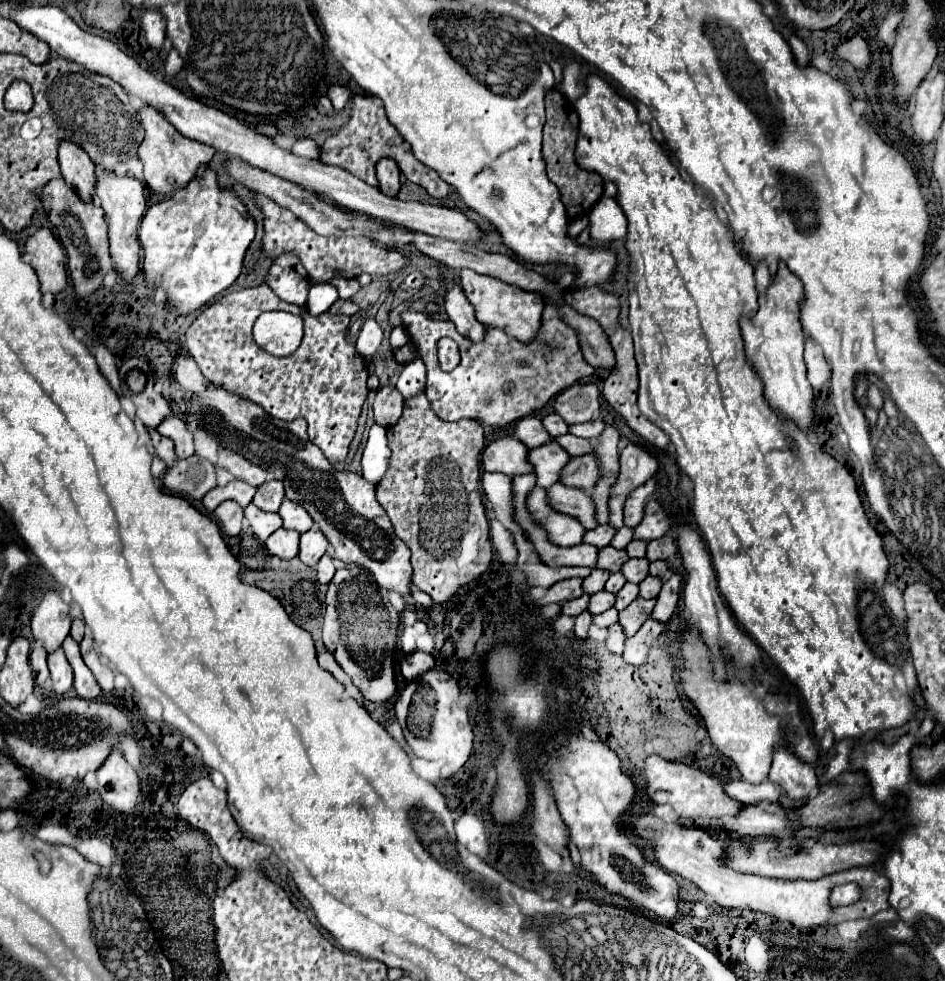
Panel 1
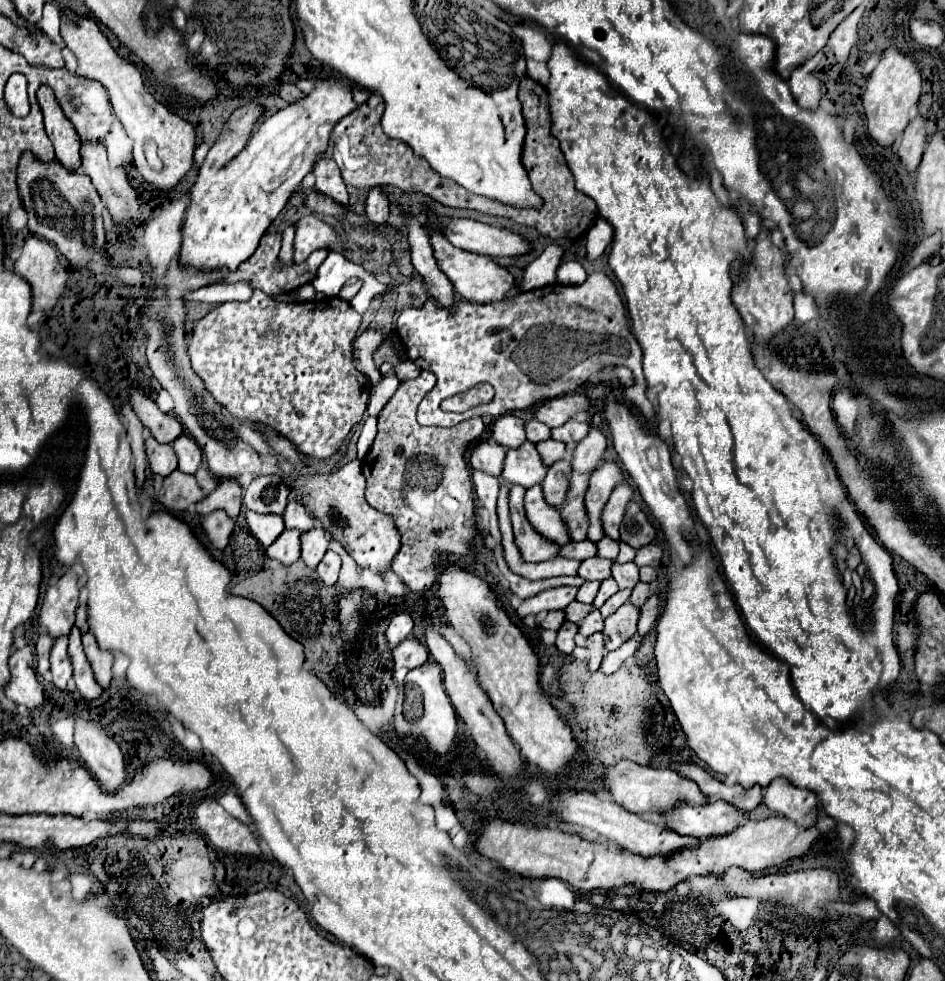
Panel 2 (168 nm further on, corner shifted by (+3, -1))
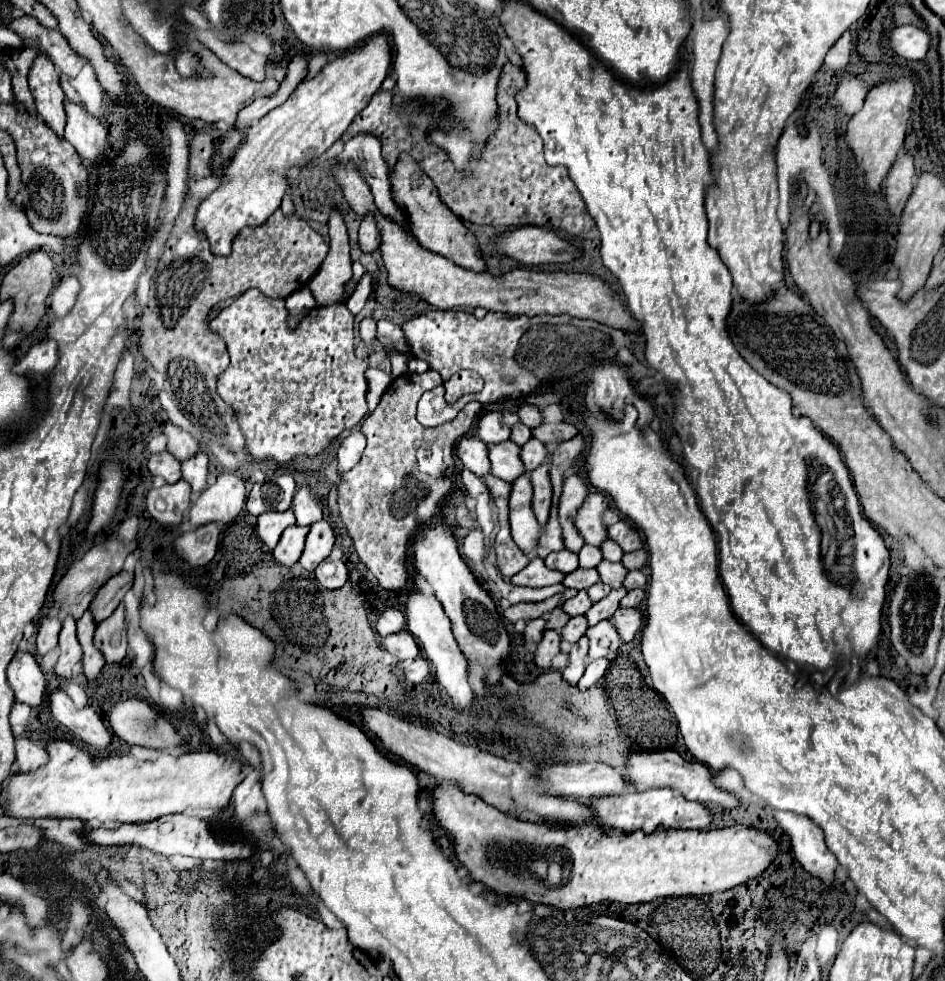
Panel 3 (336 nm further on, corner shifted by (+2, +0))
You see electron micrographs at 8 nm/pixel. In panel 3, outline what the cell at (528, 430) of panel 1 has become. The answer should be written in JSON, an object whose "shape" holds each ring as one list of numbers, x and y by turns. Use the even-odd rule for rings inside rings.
{"shape":[[485,413,477,423,477,435,489,445,507,441,509,431,511,431,511,427,501,423,501,413]]}

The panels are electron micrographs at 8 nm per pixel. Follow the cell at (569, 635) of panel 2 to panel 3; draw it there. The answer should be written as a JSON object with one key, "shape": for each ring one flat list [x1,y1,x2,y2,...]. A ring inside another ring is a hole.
{"shape":[[545,631,543,641,539,643,537,651,535,651,535,663,539,667,549,667,553,657,561,651,561,635,557,631]]}

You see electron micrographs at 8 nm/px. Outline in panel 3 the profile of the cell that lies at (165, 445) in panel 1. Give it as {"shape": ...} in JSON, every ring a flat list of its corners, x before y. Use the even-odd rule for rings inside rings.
{"shape":[[167,451,151,455,147,467,149,467,151,475,163,477,167,483,177,483,181,479,181,463]]}

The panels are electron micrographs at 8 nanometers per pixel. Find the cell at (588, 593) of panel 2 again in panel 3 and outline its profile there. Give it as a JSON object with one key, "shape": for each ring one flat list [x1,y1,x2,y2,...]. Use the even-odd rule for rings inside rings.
{"shape":[[581,589,581,591,579,591,579,593,575,595,575,597,567,599,567,603,563,605,563,611,575,617,575,615,581,615,581,613,587,613,591,605,593,605,593,603,591,603,591,599,587,597,587,591,585,591,585,589]]}

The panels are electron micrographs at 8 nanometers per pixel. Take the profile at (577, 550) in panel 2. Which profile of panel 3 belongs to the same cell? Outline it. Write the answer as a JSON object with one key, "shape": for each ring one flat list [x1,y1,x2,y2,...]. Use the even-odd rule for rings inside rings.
{"shape":[[561,549,561,551,553,551,545,557,545,565,551,567,551,569,559,569,559,571,565,571,565,573,571,573,575,571,579,565,577,565,577,553,569,551,569,549]]}

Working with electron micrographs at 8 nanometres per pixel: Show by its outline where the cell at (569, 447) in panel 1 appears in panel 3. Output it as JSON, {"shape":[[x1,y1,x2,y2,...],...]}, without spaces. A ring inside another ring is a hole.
{"shape":[[531,439,529,443,525,443,521,449,521,459,525,463,527,473,535,471,547,459,547,455,549,455,549,451,547,451,545,443,541,443,539,439]]}

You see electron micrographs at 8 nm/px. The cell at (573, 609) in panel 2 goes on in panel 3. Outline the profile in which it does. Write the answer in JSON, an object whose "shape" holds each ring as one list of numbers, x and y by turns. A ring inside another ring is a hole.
{"shape":[[553,609,549,615,547,615,547,629,555,629,555,631,561,631,561,627,565,627,565,623,571,619,571,615,565,615,565,611,559,609]]}

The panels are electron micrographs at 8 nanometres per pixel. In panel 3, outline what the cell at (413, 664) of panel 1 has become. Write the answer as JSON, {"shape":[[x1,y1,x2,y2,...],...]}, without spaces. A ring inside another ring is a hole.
{"shape":[[399,631,395,635,389,635,383,639,385,649,395,655,399,661,413,661,421,655,421,649,417,645,417,641,413,639,413,635,409,635,409,631]]}

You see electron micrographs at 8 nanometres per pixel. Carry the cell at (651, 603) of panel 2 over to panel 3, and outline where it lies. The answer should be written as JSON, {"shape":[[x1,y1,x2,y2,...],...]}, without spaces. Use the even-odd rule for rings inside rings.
{"shape":[[619,607,613,615,613,623,621,635,623,641,633,641,633,637,643,629,645,615,641,609,625,609]]}

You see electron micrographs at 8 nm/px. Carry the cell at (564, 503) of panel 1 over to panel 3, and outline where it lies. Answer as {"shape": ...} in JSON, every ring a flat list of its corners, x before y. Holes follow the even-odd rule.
{"shape":[[521,475,511,489,509,497,509,523,515,543,521,547,523,553,531,555,537,549,537,539,541,535,541,525,533,515,533,485,529,483,527,475]]}

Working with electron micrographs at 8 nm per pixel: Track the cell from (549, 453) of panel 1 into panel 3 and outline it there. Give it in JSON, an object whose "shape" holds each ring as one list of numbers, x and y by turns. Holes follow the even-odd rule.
{"shape":[[513,441,489,445,489,459,491,459,491,473,499,479,513,483,517,475,525,475,525,467,521,463,521,445]]}

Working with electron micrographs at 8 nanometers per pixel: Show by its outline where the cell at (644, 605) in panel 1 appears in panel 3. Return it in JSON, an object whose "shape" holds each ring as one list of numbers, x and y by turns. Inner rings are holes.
{"shape":[[603,619,595,627,587,631,589,637,589,659,615,655,617,649,623,645,621,637,617,635,617,627,613,627,611,619]]}

